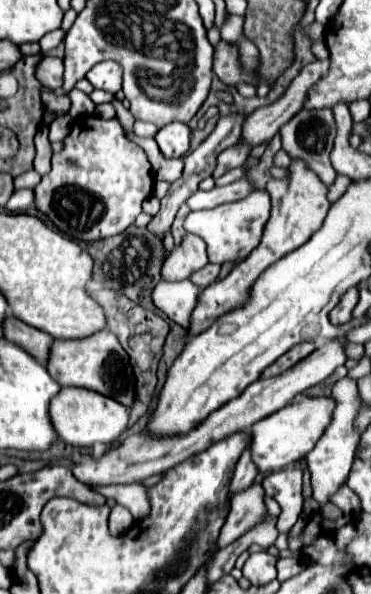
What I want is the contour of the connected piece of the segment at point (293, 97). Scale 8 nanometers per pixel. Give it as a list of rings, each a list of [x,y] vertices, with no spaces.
[[[315,60],[313,64],[303,68],[303,72],[291,82],[287,92],[277,102],[255,110],[245,120],[241,144],[259,146],[259,144],[269,142],[279,132],[279,128],[285,122],[289,122],[289,118],[293,118],[297,110],[301,110],[309,88],[327,74],[327,68],[329,68],[329,60]]]

